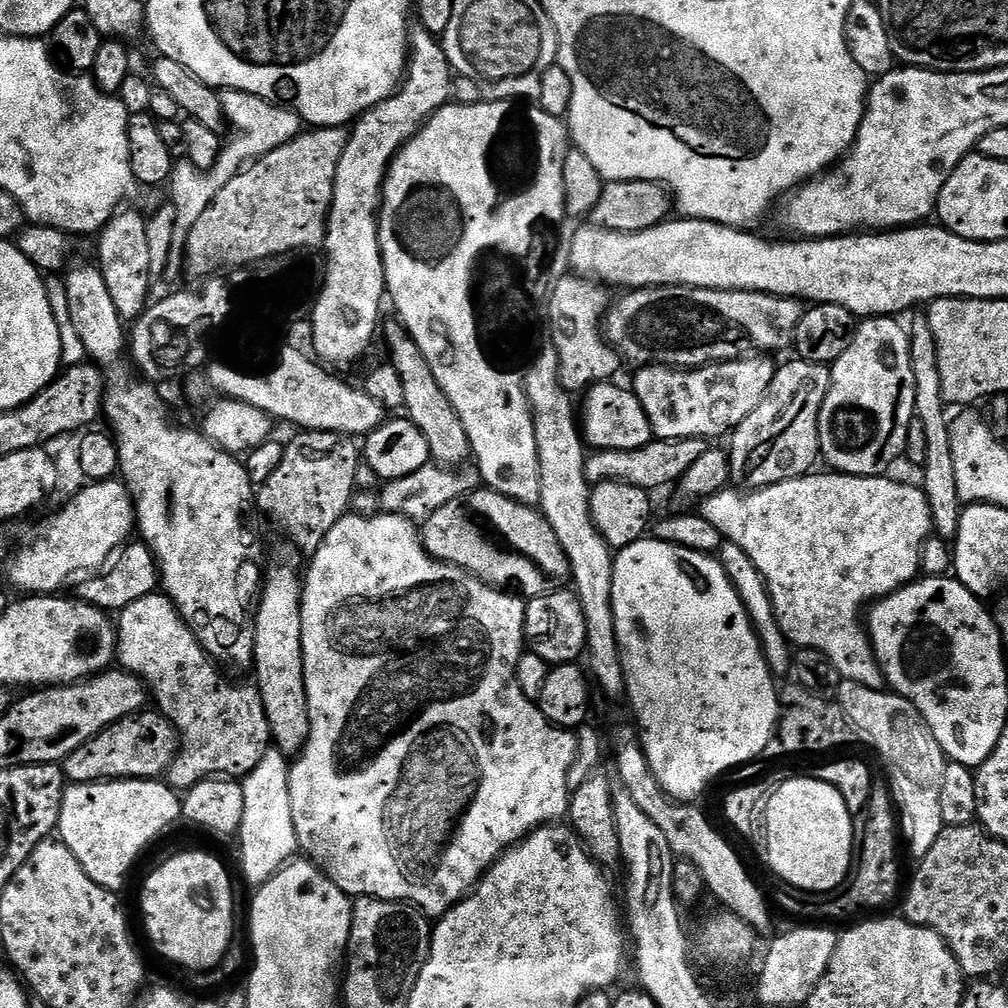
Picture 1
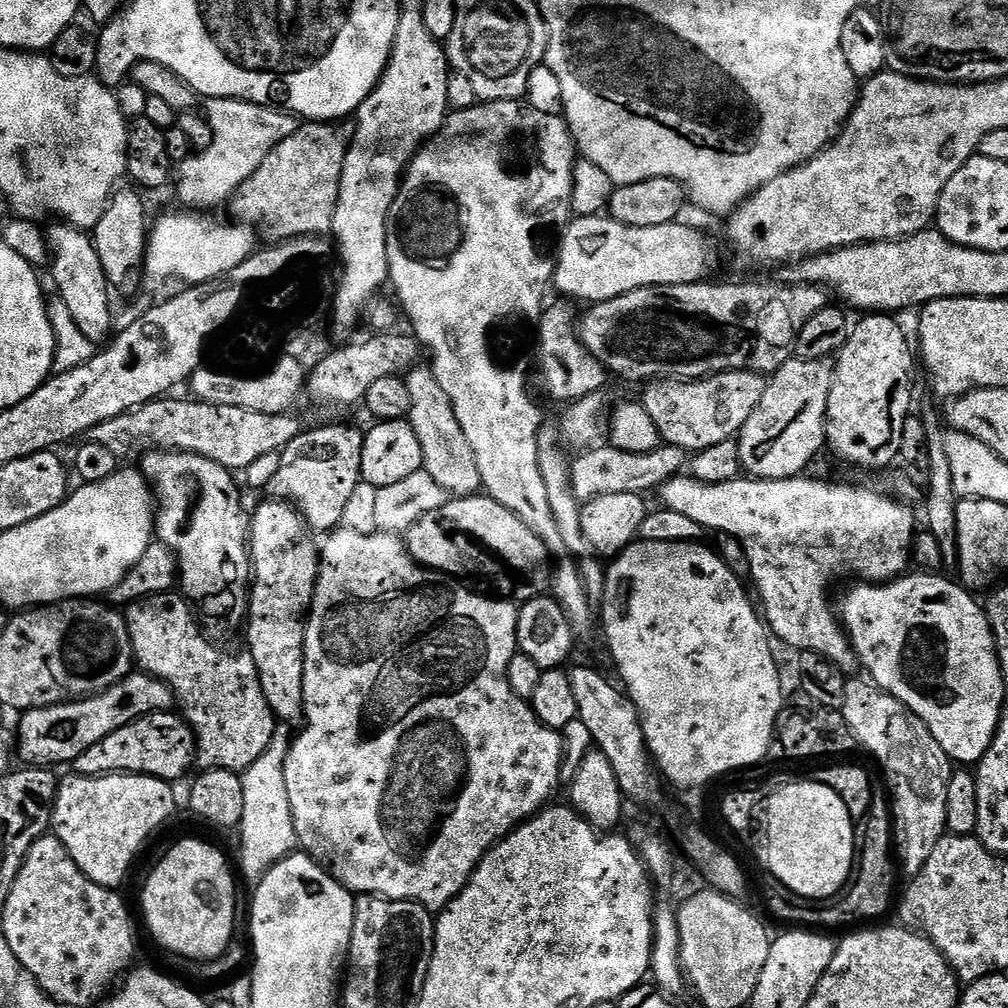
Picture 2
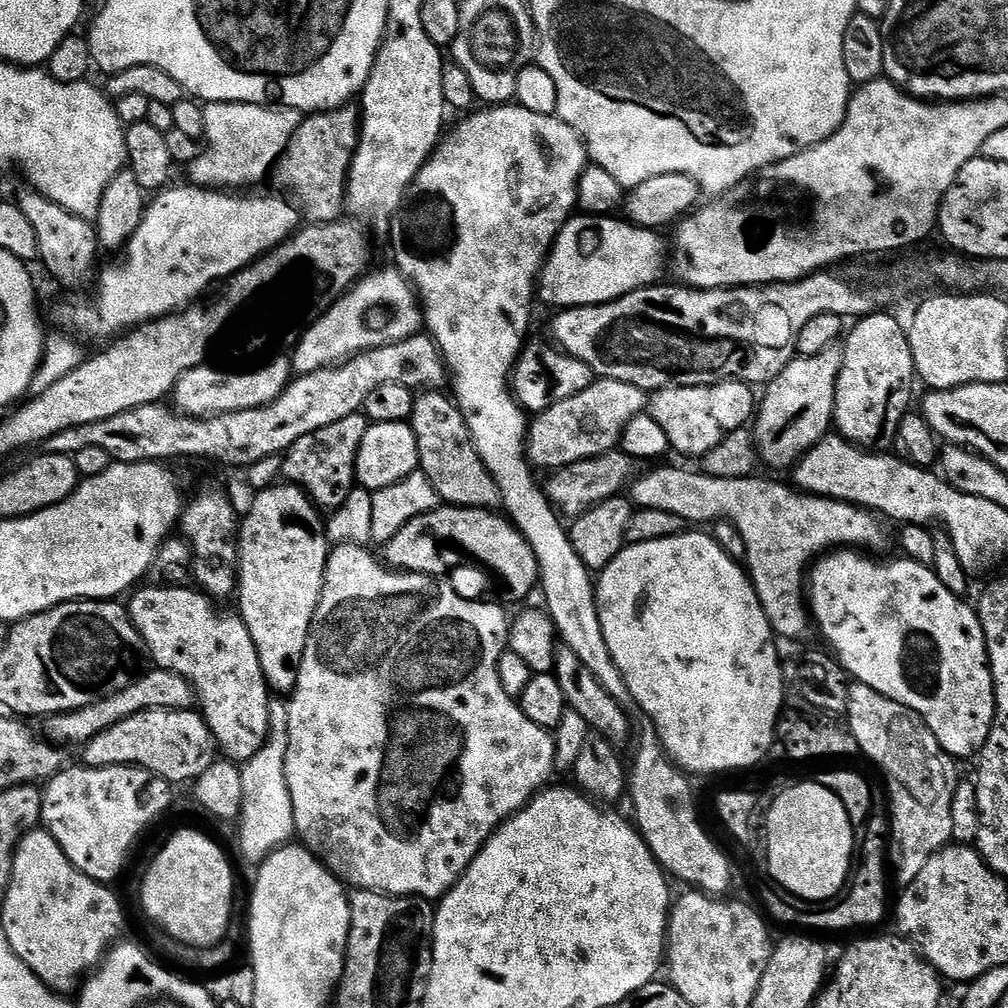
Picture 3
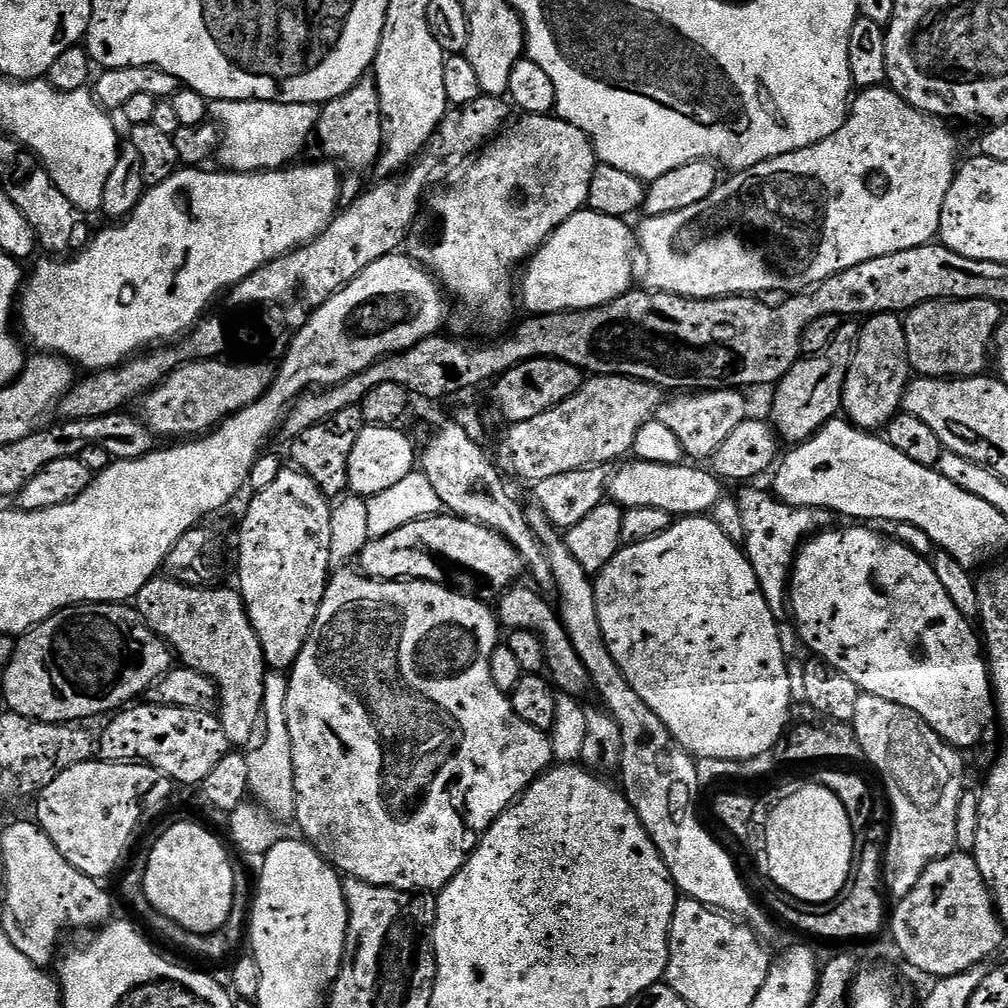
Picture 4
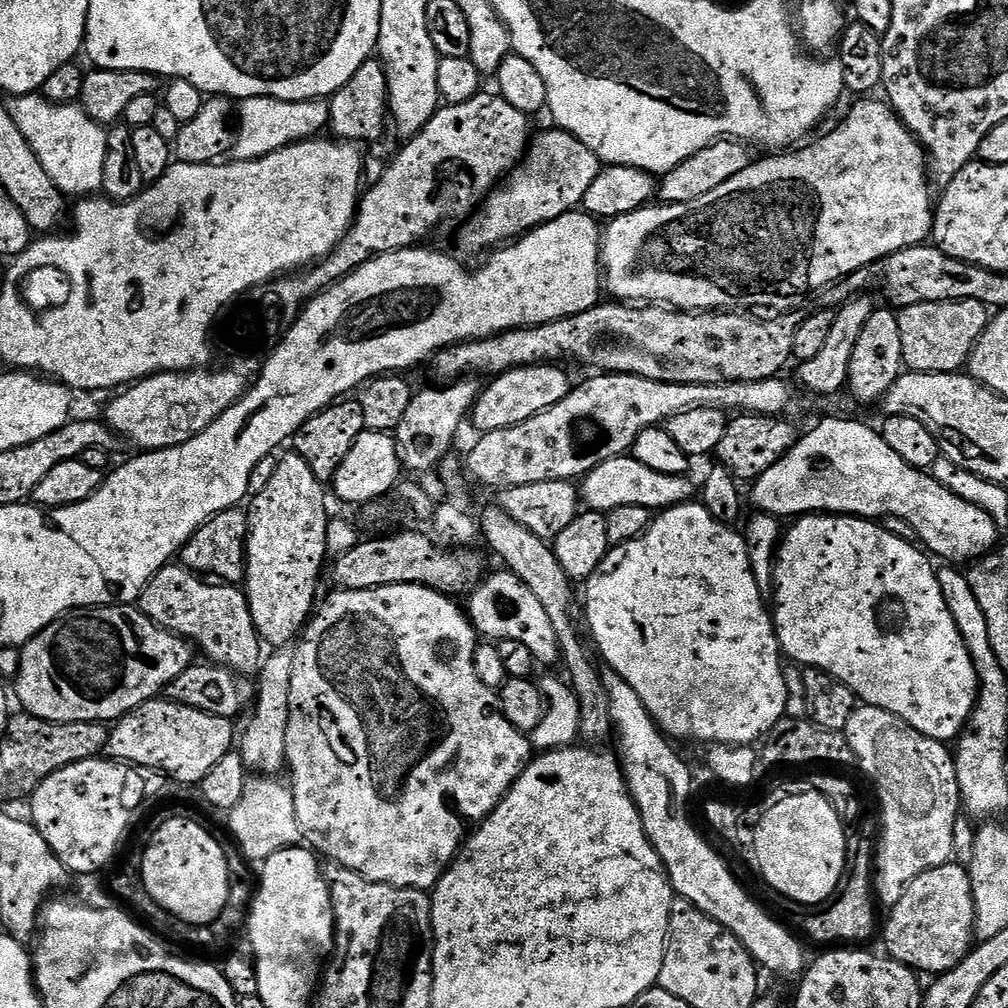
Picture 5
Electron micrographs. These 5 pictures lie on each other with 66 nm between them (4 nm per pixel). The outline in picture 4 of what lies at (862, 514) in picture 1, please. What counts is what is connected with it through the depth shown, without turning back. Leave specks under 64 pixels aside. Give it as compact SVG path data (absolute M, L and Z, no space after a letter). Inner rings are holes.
M637 458L632 462L633 464L621 463L621 468L611 473L608 482L607 495L611 503L618 504L625 510L654 506L654 510L666 510L673 518L683 518L711 513L712 507L720 501L721 481L711 471L704 469L703 472L700 469L703 467L693 466L688 462L659 464ZM756 486L745 487L748 489L738 496L744 527L742 547L748 553L749 562L754 566L758 586L770 610L780 614L786 608L786 593L792 575L792 561L796 553L800 551L800 546L805 540L815 536L817 532L825 531L833 523L831 520L834 520L834 516L824 508L783 504L771 491L759 492L752 487Z

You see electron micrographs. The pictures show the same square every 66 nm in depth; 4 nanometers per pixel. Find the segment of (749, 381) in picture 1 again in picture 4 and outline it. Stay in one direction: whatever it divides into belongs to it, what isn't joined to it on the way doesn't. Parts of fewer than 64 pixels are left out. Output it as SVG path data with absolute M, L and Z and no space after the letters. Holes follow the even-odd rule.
M718 388L673 396L676 396L673 400L671 397L661 404L655 419L678 438L683 455L696 462L707 461L714 454L714 450L718 450L718 446L722 446L722 442L730 438L733 430L750 416L748 404L744 401L745 393L740 390Z

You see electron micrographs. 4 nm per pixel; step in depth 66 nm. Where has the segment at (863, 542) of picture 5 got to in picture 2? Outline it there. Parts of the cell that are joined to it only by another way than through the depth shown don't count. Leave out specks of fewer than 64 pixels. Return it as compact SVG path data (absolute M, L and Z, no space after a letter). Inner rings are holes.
M905 574L883 584L853 583L856 585L845 594L844 605L838 608L839 619L856 652L859 667L869 672L871 683L918 714L949 761L957 760L960 766L979 765L1000 725L1000 711L1006 707L1006 678L1000 669L1000 655L996 653L988 613L981 601L979 604L972 597L975 595L955 579L943 580L940 574L912 575Z

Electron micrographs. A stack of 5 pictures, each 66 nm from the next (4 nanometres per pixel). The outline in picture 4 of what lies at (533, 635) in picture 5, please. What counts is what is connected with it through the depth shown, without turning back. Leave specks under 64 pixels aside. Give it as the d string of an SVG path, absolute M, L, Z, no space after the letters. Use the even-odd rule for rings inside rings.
M513 586L503 593L498 607L498 620L505 629L523 630L535 634L544 647L544 662L547 675L553 685L563 695L580 698L590 688L590 674L586 674L586 666L582 666L582 658L578 658L578 650L574 650L574 642L570 642L570 634L566 634L564 623L560 621L557 609L552 608L535 592L537 589Z

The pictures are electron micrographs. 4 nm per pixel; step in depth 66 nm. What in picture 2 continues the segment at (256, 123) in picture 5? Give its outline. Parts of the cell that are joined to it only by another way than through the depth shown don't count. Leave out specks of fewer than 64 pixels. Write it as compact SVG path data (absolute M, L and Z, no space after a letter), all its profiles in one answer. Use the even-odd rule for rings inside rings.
M212 98L207 101L206 119L212 137L210 146L197 151L194 158L179 161L174 168L174 185L185 209L212 210L227 201L238 186L262 166L262 158L298 127L295 115L276 106L253 104L246 100Z

